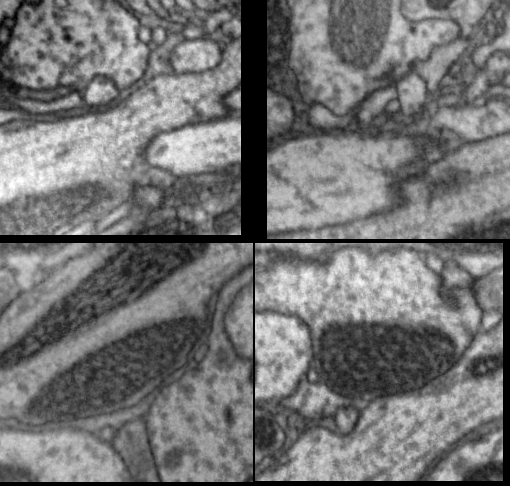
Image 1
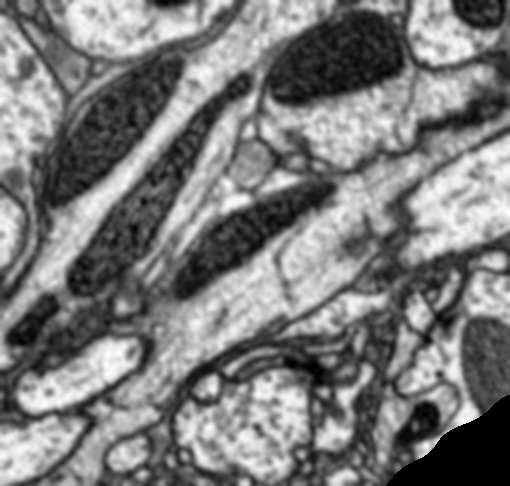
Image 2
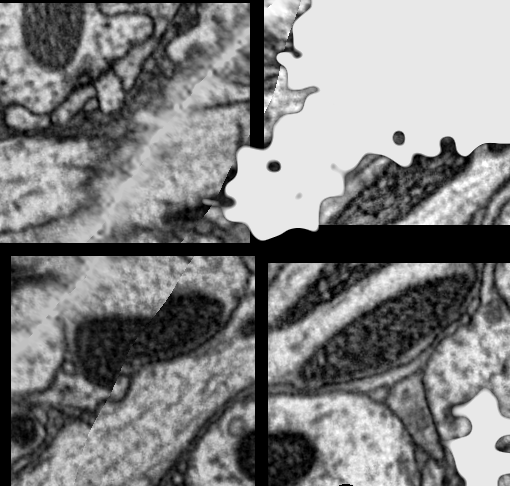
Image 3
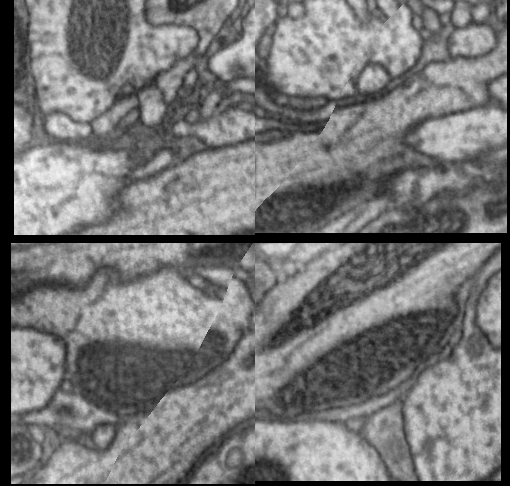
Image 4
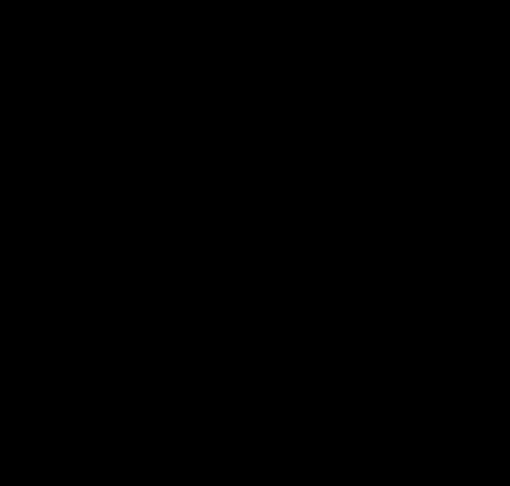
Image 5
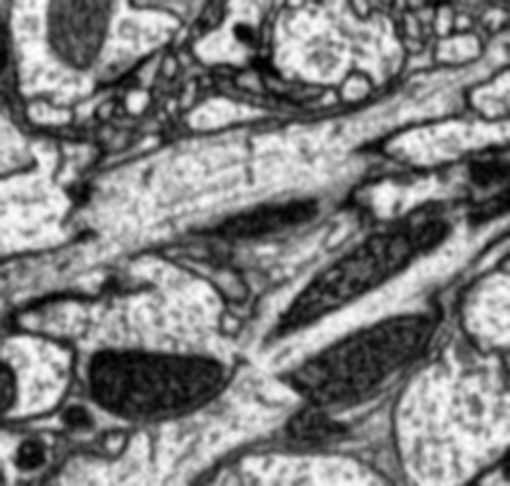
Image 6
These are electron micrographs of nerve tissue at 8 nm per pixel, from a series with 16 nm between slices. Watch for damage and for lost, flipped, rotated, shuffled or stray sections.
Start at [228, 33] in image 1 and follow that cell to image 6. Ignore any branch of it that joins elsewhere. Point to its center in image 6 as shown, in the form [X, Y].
[495, 17]

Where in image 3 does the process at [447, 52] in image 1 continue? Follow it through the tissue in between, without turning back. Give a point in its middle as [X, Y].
[128, 69]

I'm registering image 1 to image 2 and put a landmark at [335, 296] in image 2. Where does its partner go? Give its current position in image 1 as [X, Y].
[484, 138]

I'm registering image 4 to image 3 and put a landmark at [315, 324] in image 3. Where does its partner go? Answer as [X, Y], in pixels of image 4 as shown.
[296, 350]

